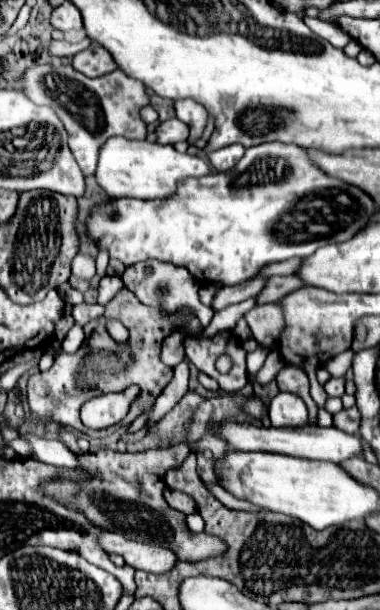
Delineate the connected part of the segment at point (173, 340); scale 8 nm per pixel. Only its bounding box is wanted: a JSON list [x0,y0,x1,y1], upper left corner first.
[162,333,184,367]

